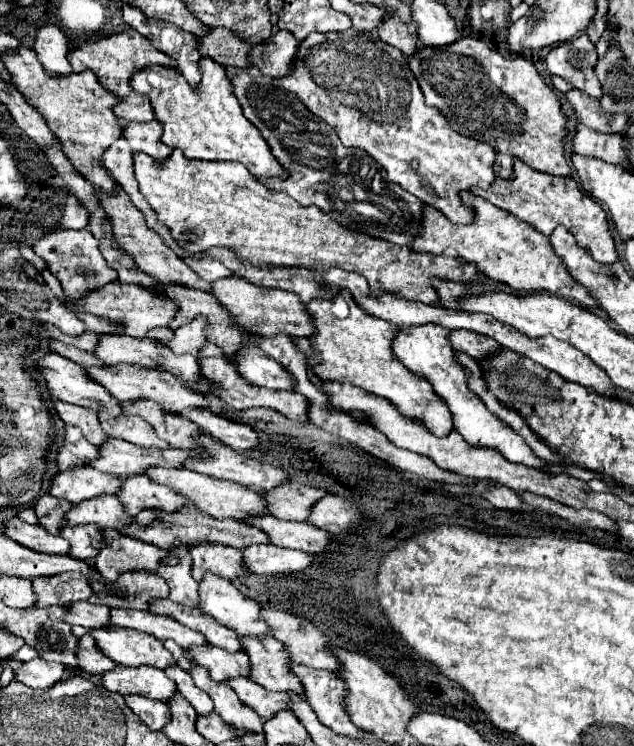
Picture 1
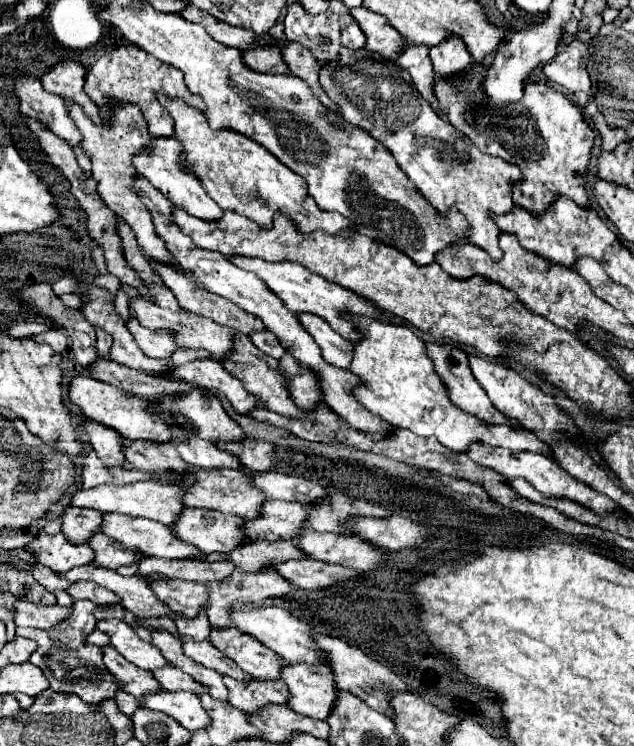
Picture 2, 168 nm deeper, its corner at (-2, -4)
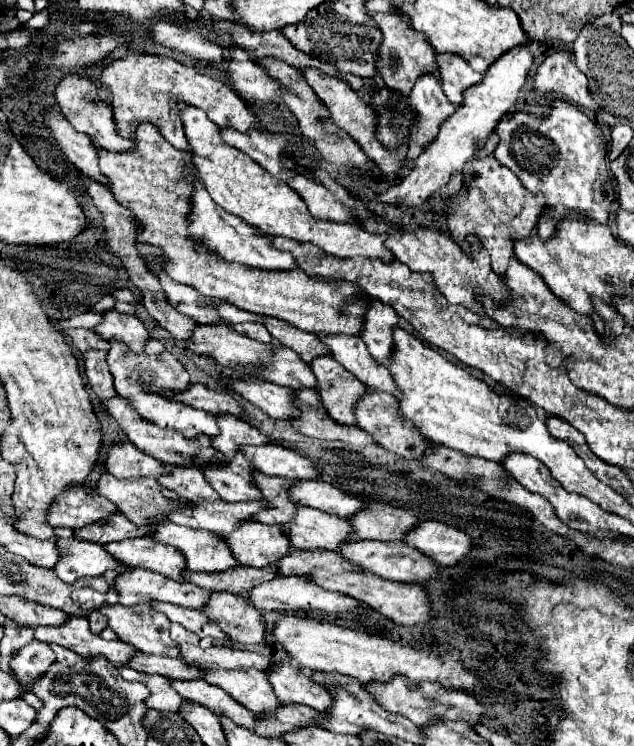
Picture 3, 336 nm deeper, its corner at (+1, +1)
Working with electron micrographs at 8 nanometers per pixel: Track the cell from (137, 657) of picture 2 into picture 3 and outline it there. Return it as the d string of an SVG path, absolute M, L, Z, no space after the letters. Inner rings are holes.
M137 652L133 658L133 666L137 672L143 674L161 674L165 678L177 678L177 680L201 680L203 670L197 666L189 666L181 662L179 658L167 658L167 656L149 656L143 652Z

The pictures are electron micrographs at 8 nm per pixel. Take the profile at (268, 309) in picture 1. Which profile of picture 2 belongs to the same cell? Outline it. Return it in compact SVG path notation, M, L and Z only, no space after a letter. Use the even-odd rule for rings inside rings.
M298 313L298 321L320 345L322 355L328 363L332 363L340 369L348 369L348 363L352 361L352 343L350 341L342 339L336 331L332 331L332 327L328 327L328 323L324 323L324 319L320 319L312 313Z

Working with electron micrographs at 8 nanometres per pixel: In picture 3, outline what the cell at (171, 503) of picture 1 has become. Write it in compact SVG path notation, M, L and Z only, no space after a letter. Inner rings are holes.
M247 522L225 540L229 542L235 558L241 558L245 566L255 568L277 564L283 556L295 550L281 526L265 526L261 522Z

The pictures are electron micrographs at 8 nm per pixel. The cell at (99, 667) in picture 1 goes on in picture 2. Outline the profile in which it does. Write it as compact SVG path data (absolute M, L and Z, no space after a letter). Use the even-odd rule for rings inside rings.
M104 645L102 647L102 661L106 665L106 669L110 671L110 675L114 677L114 681L128 693L132 693L136 699L140 699L140 695L144 693L152 693L162 689L156 679L152 679L152 675L132 663L128 663L112 645Z

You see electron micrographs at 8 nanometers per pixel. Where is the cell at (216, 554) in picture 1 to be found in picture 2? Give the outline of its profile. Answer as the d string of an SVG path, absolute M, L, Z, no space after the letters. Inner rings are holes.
M264 567L264 569L258 569L256 573L252 573L252 571L232 573L224 581L206 583L206 589L208 589L208 619L210 619L210 625L212 627L228 627L228 625L232 625L228 609L234 603L256 603L264 597L288 597L296 587L290 585L286 579L282 579L282 575L278 575L274 569Z

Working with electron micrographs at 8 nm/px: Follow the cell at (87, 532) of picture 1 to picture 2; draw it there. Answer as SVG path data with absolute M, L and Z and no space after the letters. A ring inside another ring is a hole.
M94 533L88 545L94 551L92 563L98 567L106 567L106 569L118 569L120 565L130 565L136 559L144 557L140 551L132 551L130 547L124 547L122 543L108 539L104 533Z

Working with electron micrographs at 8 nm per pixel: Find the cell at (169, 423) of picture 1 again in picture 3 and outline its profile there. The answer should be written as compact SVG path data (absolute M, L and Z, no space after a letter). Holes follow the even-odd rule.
M241 452L225 466L225 470L205 470L207 482L227 502L253 502L261 500L263 494L253 482L255 466L245 460Z

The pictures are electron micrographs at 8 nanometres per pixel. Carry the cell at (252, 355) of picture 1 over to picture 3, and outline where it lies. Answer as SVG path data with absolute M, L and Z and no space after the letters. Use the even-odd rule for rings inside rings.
M329 356L315 358L311 366L321 382L321 390L317 392L321 394L329 414L333 414L333 420L343 426L357 426L355 406L367 392L365 384Z

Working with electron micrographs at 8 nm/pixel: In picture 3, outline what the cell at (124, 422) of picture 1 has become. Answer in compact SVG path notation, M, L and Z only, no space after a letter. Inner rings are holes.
M173 466L171 472L157 482L193 502L219 500L219 494L209 486L209 482L201 474L201 470L181 470L181 466Z

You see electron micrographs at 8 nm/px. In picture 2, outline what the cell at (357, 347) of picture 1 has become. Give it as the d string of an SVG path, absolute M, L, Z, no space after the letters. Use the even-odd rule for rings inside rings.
M342 315L352 321L356 329L362 333L362 339L354 343L350 371L362 379L358 387L352 389L352 395L374 415L382 417L394 427L410 429L420 437L436 437L444 447L464 453L470 443L482 441L492 447L506 447L510 451L532 451L550 455L550 447L540 441L534 433L524 431L516 421L512 421L518 429L508 425L488 425L458 407L454 407L448 399L446 387L434 371L432 361L424 351L424 341L414 335L408 325L392 325L378 323L370 317L358 315Z

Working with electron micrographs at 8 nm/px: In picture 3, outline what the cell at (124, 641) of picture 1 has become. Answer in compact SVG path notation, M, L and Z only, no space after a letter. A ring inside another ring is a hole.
M171 680L171 682L173 682L173 688L185 700L193 700L193 702L209 708L217 718L225 716L225 718L233 720L237 726L243 726L247 730L255 728L255 714L245 710L245 706L235 702L219 686L211 686L205 680L201 680L201 682L177 682L177 680Z

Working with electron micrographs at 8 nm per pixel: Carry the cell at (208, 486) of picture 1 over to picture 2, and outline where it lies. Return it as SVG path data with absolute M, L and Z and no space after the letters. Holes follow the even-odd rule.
M266 499L256 519L246 519L244 523L244 535L258 539L290 539L294 541L302 527L304 519L308 515L306 505L296 501L278 501L278 499Z

